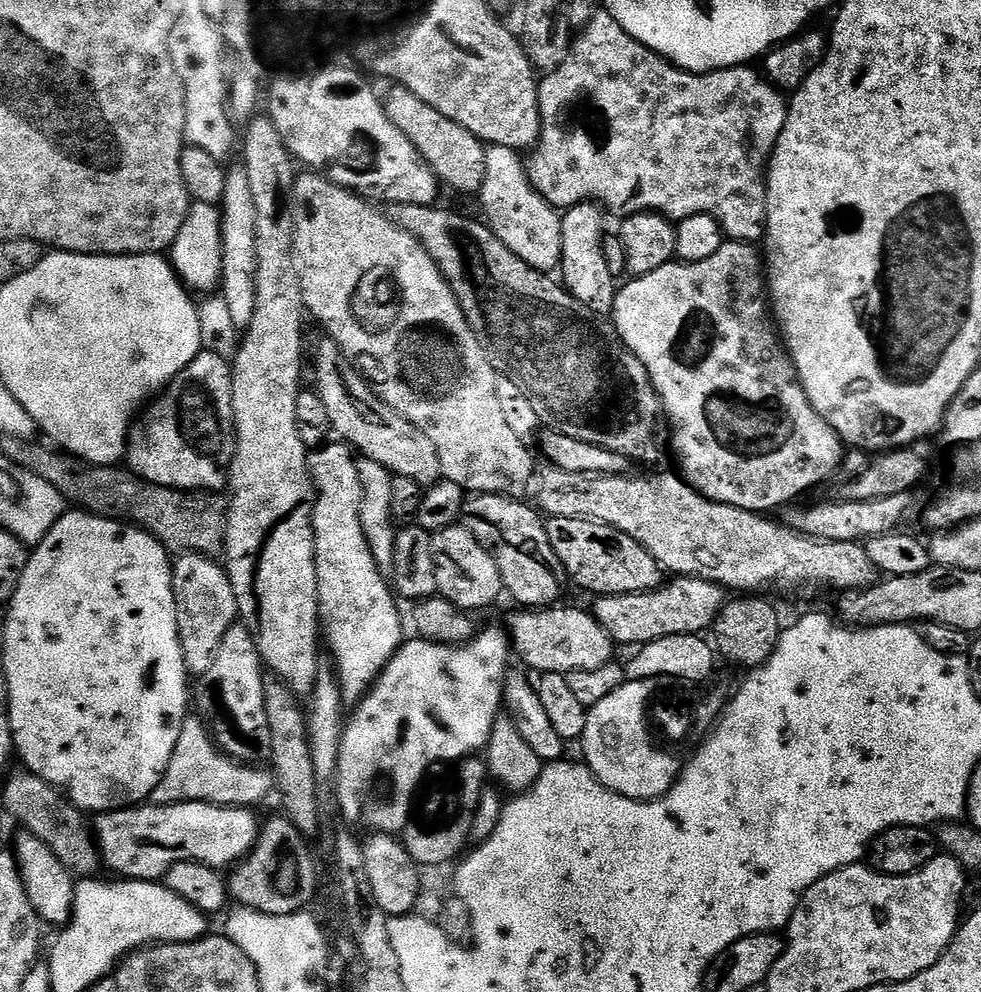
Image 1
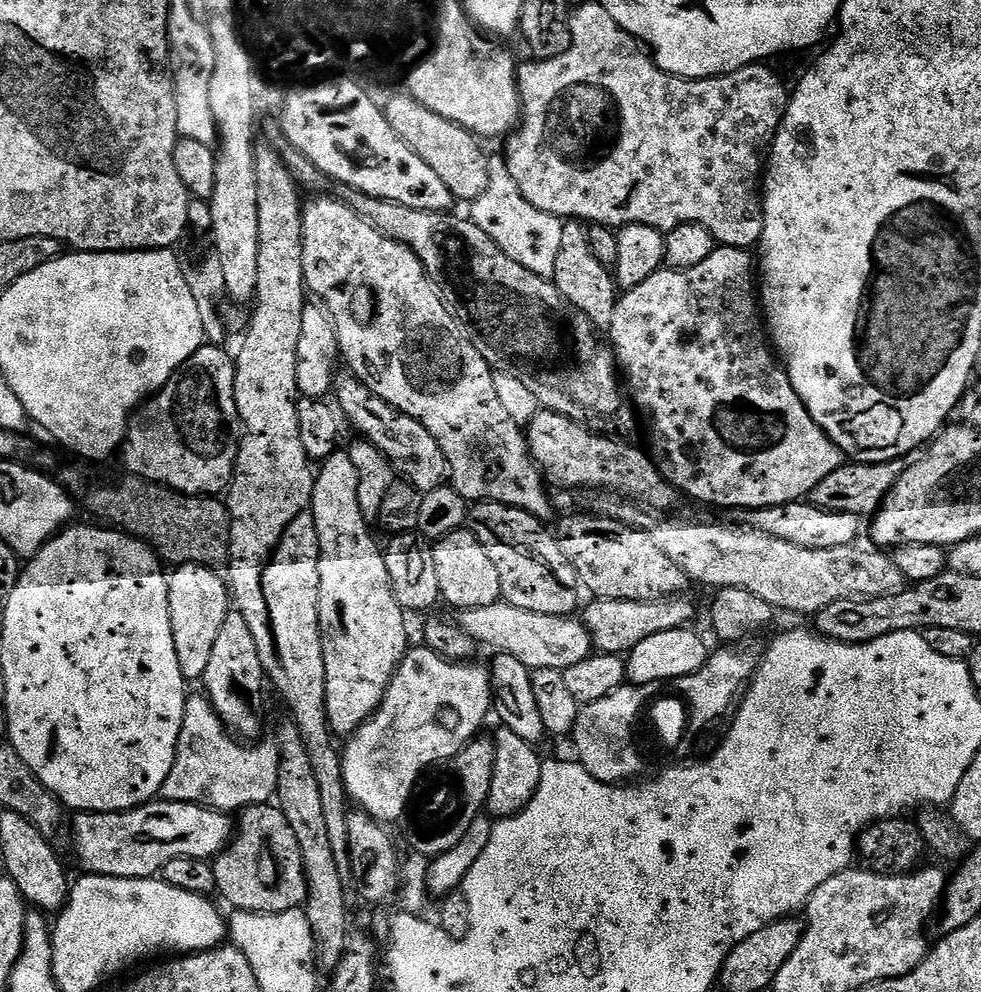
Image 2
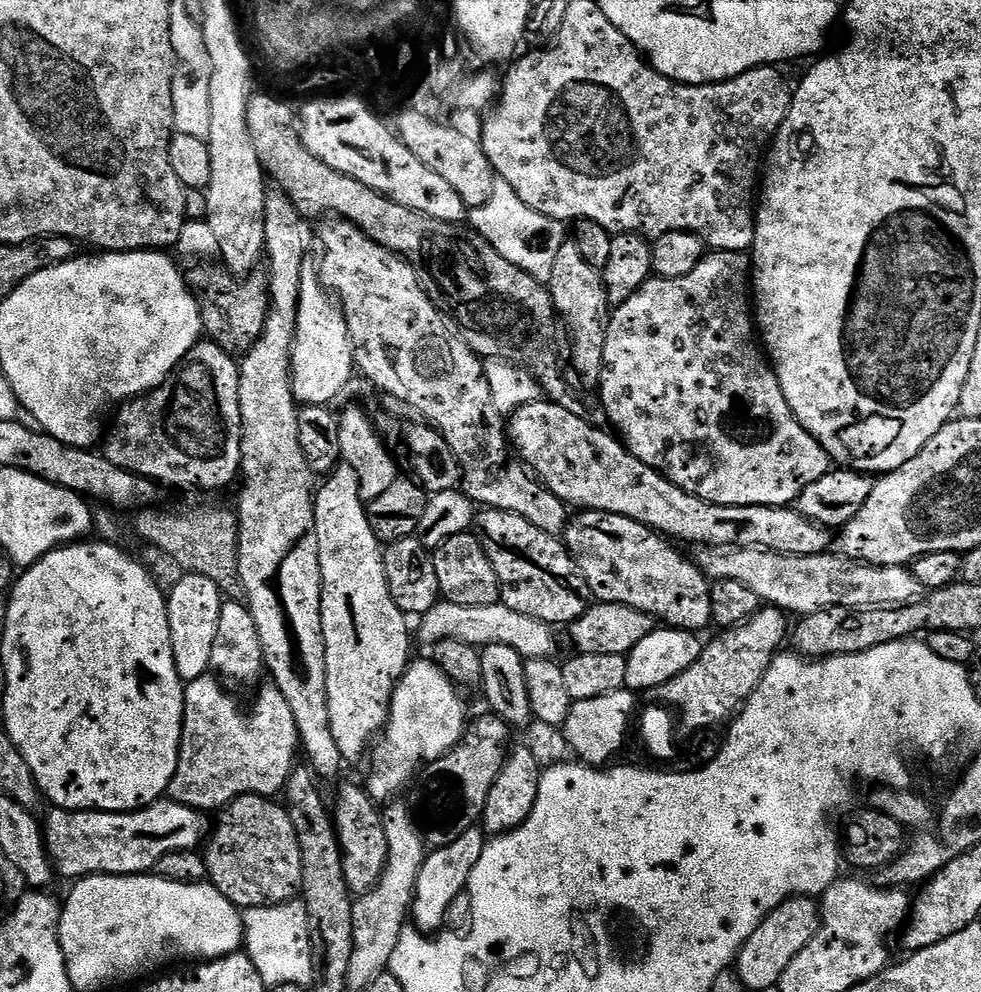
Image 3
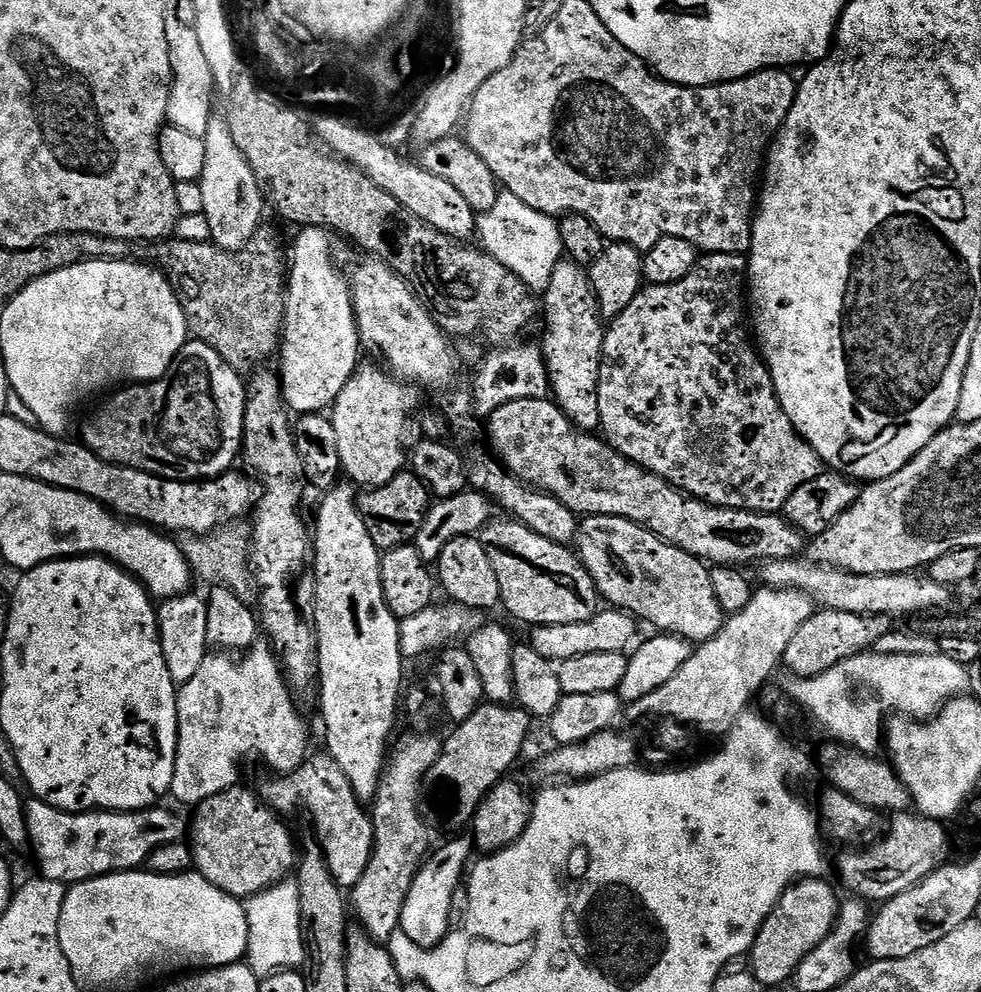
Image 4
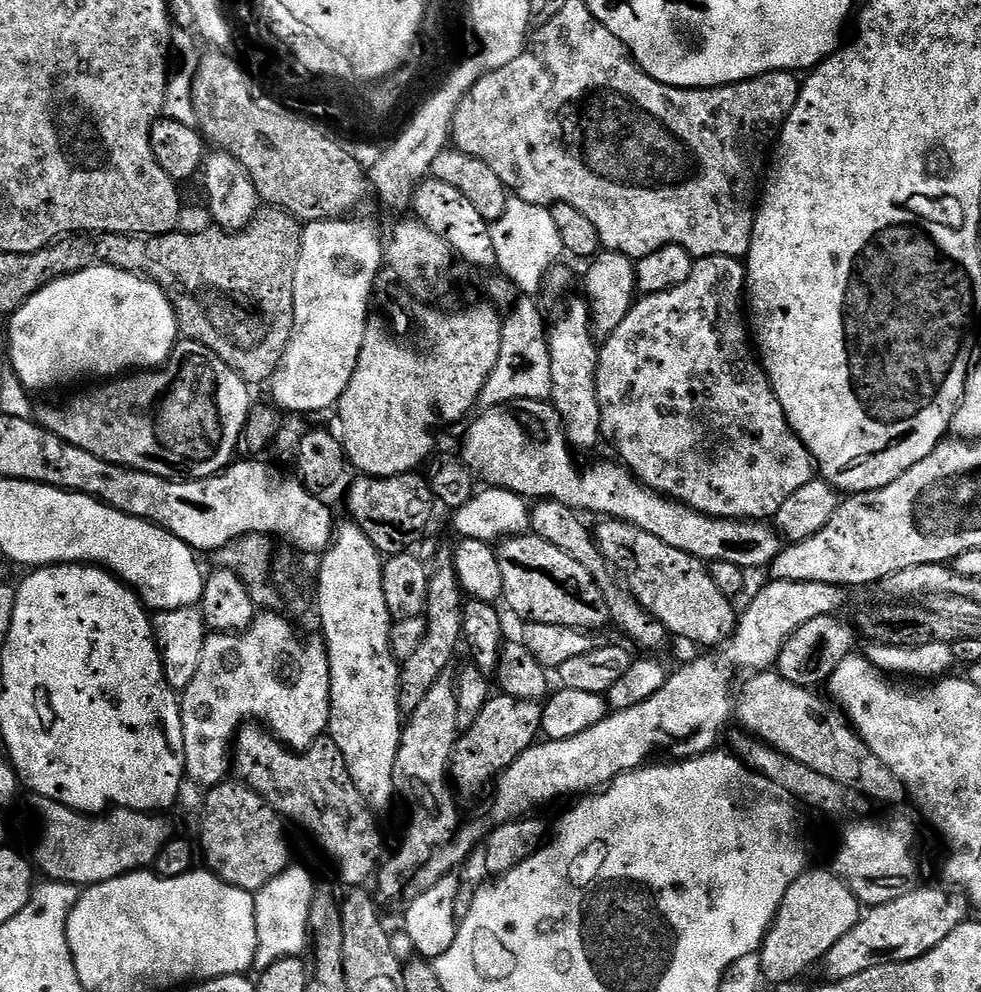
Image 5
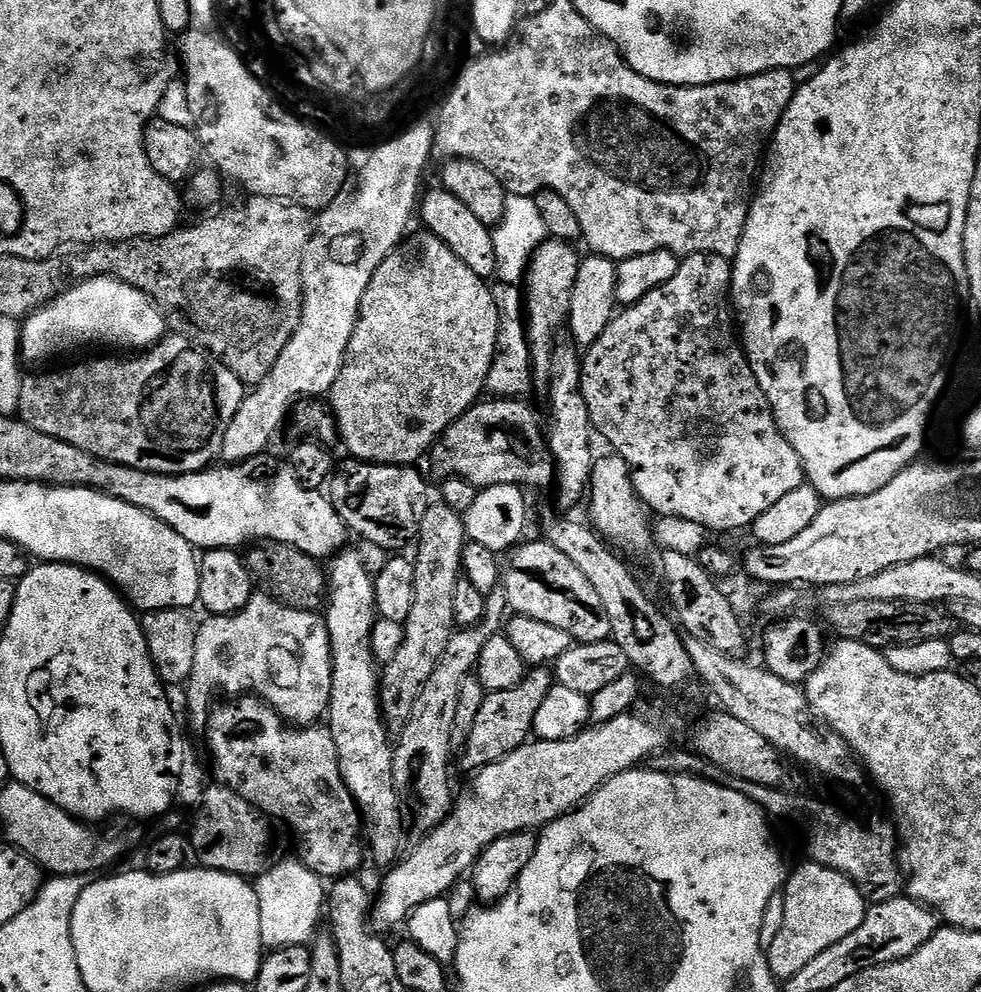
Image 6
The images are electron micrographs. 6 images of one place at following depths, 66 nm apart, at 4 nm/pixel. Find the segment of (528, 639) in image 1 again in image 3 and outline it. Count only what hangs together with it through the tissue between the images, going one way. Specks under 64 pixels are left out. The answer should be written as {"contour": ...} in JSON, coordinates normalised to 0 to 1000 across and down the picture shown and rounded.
{"contour":[[[450,604],[449,608],[427,622],[428,645],[433,651],[439,651],[452,645],[466,645],[492,653],[495,649],[511,649],[528,655],[535,666],[558,665],[566,662],[567,637],[564,630],[552,627],[548,623],[540,623],[536,619],[528,619],[528,615],[520,615],[520,611],[509,607],[499,611],[467,611],[463,607]]]}

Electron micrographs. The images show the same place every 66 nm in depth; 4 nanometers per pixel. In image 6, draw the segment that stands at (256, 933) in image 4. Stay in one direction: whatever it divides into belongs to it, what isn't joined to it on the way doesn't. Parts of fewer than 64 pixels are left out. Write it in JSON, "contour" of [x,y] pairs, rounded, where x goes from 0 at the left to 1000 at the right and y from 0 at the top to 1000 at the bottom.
{"contour":[[[298,865],[298,867],[287,868],[286,871],[278,870],[273,878],[268,879],[260,888],[259,894],[263,901],[263,917],[265,918],[265,928],[267,929],[267,950],[269,951],[270,957],[280,958],[282,956],[295,956],[301,952],[309,952],[311,954],[317,953],[318,949],[321,948],[324,943],[324,936],[322,936],[322,934],[325,933],[326,927],[328,931],[328,924],[332,919],[332,891],[328,884],[317,879],[311,871],[306,870],[305,866]]]}

